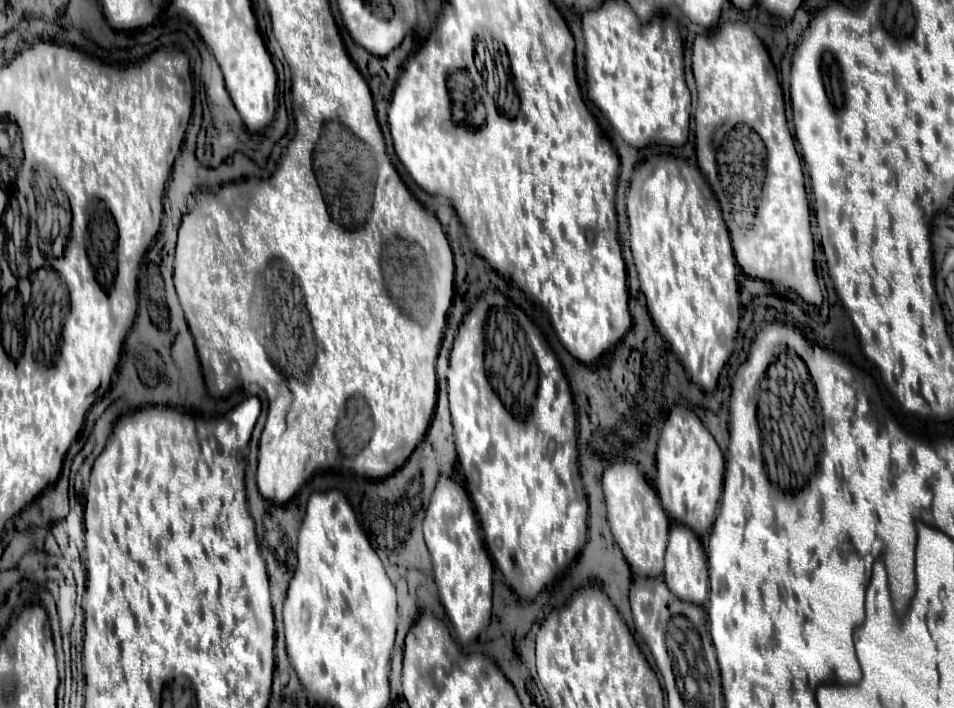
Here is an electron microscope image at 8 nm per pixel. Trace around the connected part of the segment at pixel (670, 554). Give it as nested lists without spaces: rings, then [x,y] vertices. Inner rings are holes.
[[[674,523],[670,527],[664,581],[666,581],[668,589],[682,601],[702,605],[708,599],[708,565],[706,565],[706,557],[704,557],[704,547],[702,547],[700,537],[696,537],[696,533],[692,533],[692,529],[684,529],[684,525]]]

